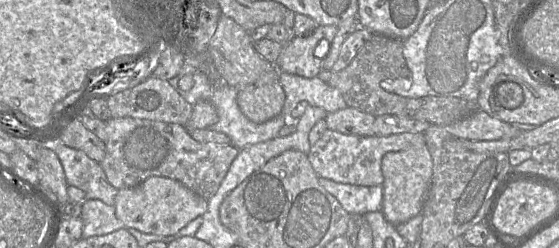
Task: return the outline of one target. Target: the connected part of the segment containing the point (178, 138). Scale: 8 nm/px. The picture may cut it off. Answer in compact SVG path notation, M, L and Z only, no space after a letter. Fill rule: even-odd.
M132 117L106 121L106 154L100 162L109 183L116 189L137 186L149 177L175 179L205 199L213 197L239 149L233 145L197 142L185 126Z

